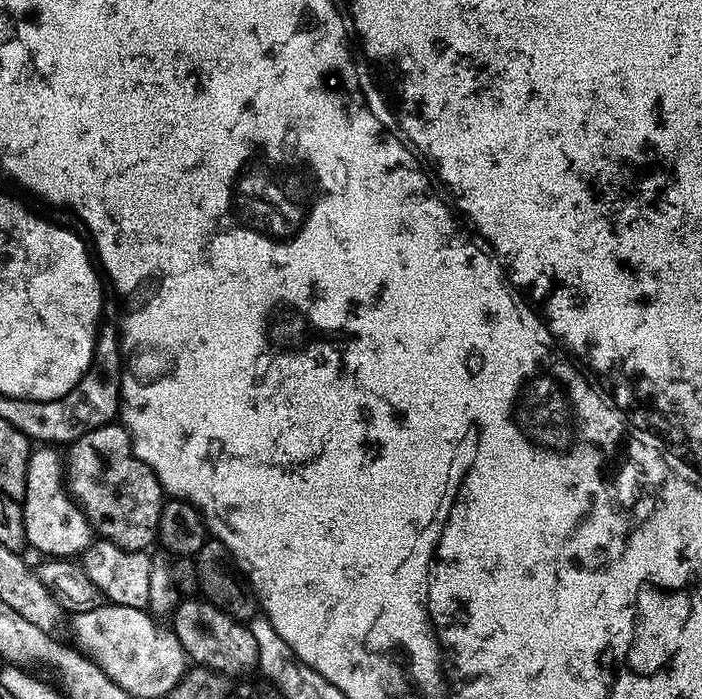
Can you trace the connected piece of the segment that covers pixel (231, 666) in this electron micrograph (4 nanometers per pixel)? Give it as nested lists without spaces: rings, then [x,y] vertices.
[[[184,598],[177,603],[176,611],[170,617],[171,631],[176,633],[178,642],[184,647],[184,655],[193,665],[211,668],[239,677],[257,667],[258,646],[254,634],[250,634],[247,623],[235,620],[222,610],[215,608],[203,598]]]

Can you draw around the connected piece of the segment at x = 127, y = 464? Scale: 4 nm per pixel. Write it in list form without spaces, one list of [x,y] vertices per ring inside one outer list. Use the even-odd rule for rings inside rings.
[[[123,423],[103,424],[83,432],[67,445],[66,483],[76,501],[88,515],[95,531],[111,544],[142,552],[158,540],[160,511],[166,499],[150,466],[136,456],[132,437]]]

